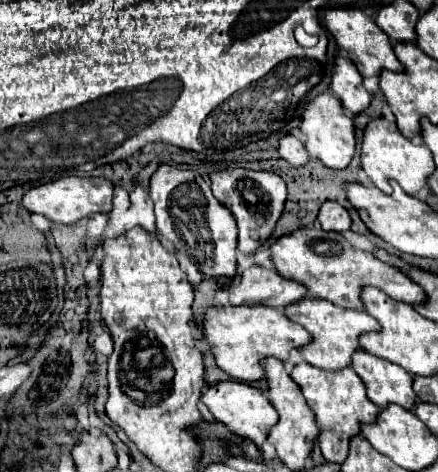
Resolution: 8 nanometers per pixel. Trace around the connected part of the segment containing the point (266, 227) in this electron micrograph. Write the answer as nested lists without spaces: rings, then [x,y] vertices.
[[[245,168],[221,170],[211,174],[211,188],[215,198],[225,202],[225,206],[233,212],[239,226],[239,250],[243,256],[253,256],[261,242],[269,240],[275,222],[283,212],[283,202],[287,200],[287,186],[283,178],[275,172],[255,172]]]

